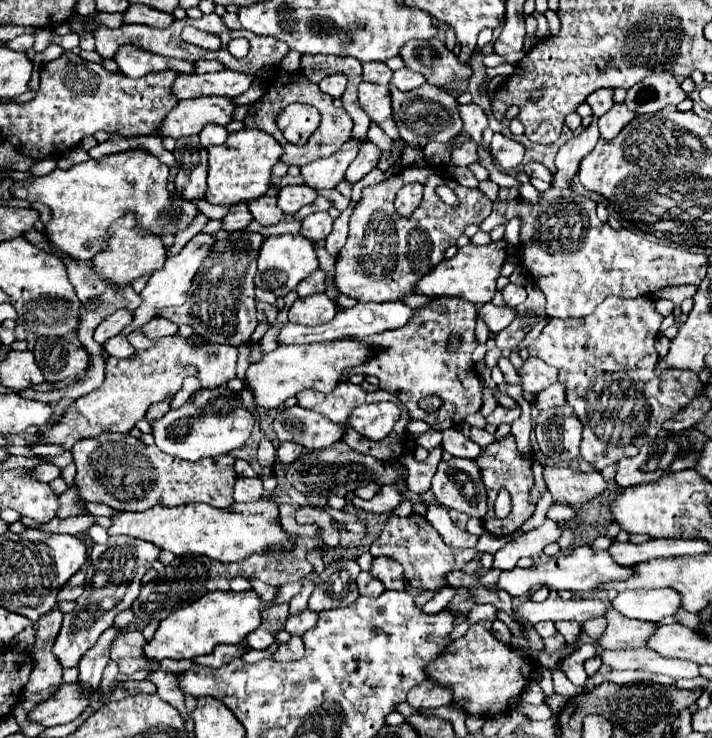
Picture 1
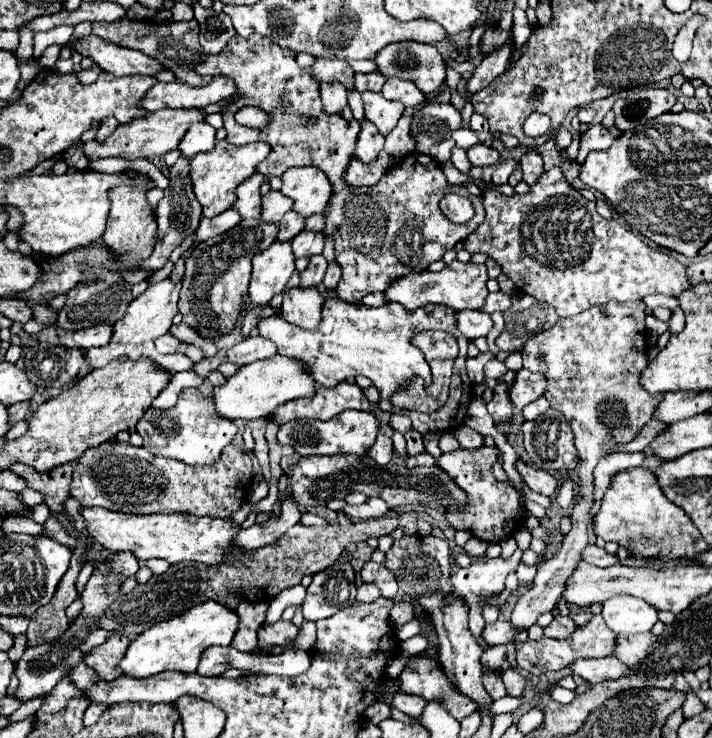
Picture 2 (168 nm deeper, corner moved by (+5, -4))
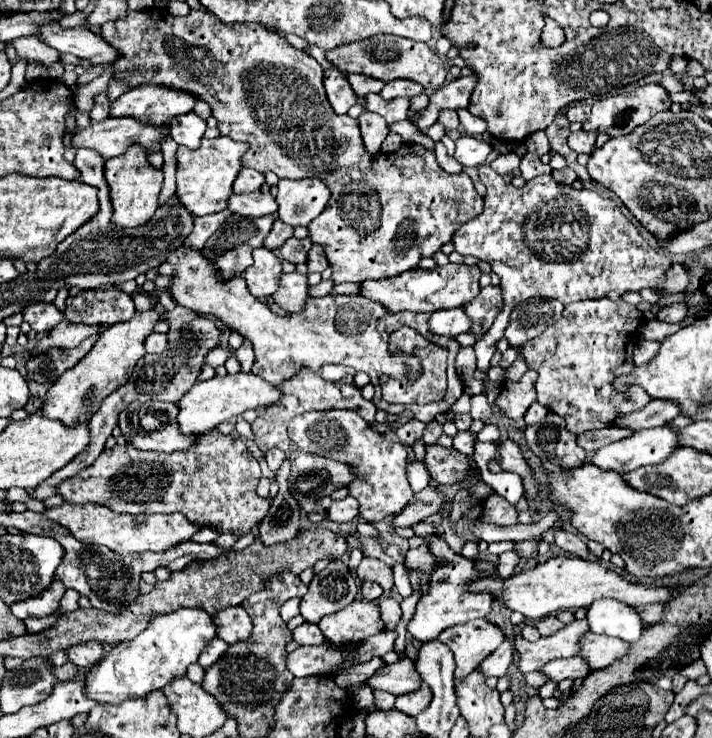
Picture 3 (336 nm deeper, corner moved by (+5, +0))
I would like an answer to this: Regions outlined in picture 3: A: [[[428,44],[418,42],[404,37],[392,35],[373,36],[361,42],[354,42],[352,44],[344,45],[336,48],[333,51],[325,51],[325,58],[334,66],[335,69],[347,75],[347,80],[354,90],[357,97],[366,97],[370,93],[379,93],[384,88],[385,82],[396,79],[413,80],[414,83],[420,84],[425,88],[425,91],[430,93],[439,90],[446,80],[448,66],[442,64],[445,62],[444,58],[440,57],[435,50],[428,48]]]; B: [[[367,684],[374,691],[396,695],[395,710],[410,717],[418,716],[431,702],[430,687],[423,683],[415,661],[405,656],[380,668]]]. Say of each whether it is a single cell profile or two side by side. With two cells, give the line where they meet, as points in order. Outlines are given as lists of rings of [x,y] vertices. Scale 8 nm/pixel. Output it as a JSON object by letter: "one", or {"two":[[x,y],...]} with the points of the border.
{"A":{"two":[[346,74],[348,72],[363,73],[380,79],[384,83]]},"B":{"two":[[423,683],[418,689],[401,693],[397,697]]}}

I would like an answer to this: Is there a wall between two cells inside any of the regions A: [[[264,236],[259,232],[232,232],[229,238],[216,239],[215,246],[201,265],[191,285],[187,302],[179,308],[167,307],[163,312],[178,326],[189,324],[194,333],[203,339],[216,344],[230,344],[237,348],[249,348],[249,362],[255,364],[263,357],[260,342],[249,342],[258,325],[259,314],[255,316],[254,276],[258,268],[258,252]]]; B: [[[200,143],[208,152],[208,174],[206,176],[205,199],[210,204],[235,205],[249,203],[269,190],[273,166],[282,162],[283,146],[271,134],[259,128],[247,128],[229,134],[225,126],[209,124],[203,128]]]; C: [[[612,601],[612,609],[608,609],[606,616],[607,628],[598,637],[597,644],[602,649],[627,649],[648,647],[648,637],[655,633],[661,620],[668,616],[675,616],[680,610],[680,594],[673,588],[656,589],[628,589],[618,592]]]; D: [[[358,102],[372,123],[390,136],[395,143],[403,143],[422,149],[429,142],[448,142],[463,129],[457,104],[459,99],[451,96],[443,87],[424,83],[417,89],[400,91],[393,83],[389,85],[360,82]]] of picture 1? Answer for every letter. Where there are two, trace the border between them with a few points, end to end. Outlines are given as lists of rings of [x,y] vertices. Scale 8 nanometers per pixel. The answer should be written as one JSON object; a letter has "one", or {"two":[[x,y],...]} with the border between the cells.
{"A":"one","B":{"two":[[229,134],[222,143],[206,147]]},"C":{"two":[[612,609],[631,618],[657,621],[659,623]]},"D":{"two":[[388,85],[392,120],[397,126],[400,137],[406,144]]}}

